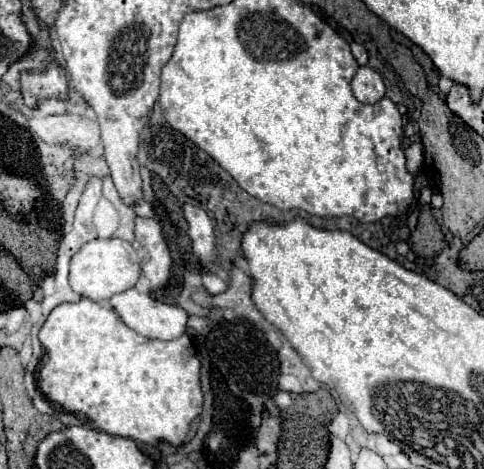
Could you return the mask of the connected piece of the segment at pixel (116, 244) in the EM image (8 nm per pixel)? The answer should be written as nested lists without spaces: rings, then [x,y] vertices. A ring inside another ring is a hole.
[[[93,239],[85,243],[79,253],[71,259],[69,283],[75,293],[87,297],[91,301],[107,301],[113,295],[135,287],[141,277],[141,265],[137,259],[137,251],[129,241],[123,239]]]

